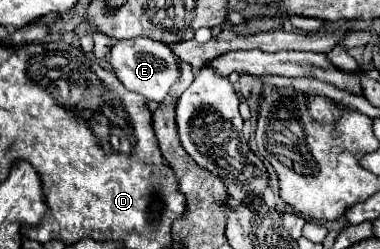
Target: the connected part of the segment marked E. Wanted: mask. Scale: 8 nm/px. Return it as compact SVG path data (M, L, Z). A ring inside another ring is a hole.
M134 37L130 41L116 41L114 47L110 49L108 63L128 91L140 93L146 97L146 101L156 101L156 103L160 103L168 95L170 87L178 81L178 75L180 75L178 73L178 59L170 51L170 47L164 43L152 41L148 37Z

